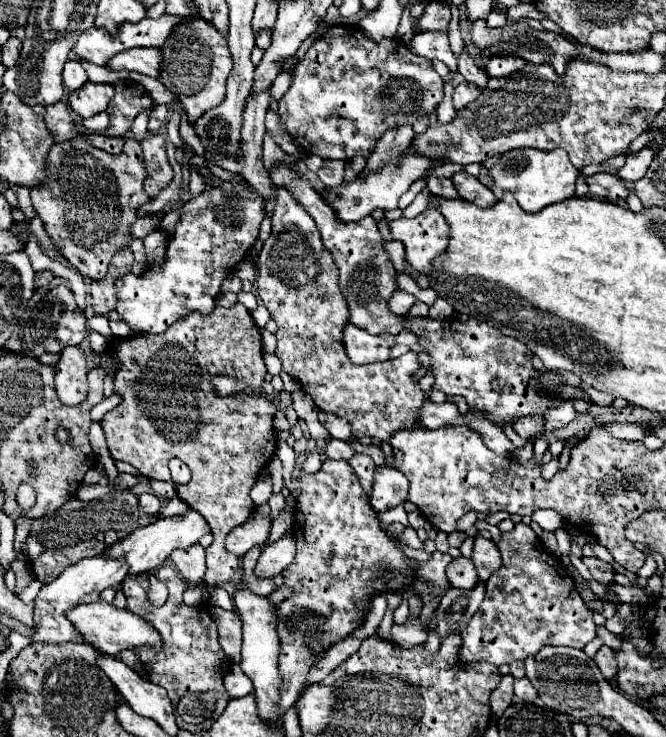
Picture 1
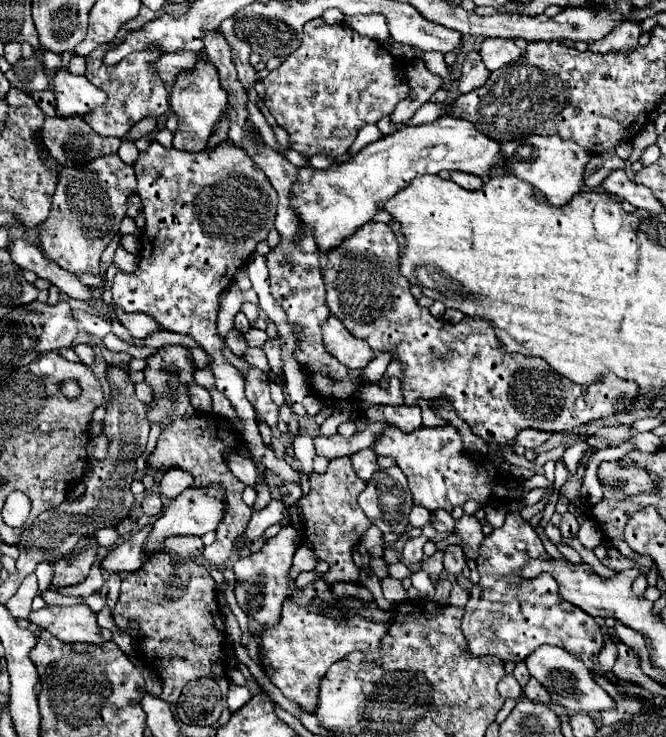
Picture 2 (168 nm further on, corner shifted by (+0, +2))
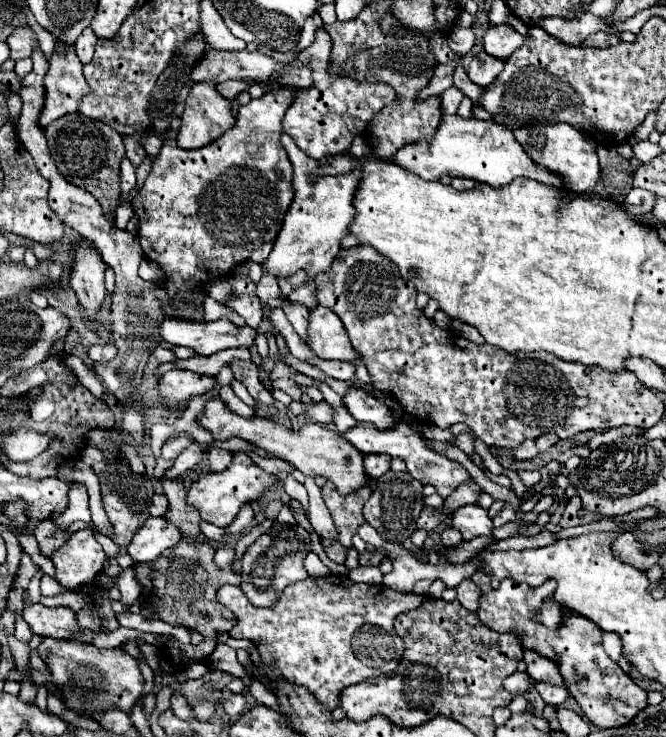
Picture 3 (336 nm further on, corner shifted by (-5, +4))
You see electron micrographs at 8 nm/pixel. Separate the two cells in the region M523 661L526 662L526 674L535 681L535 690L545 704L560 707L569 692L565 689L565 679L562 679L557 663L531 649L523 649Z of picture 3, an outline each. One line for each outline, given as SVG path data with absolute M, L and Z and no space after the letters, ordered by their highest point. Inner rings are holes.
M523 649L523 661L526 662L526 674L531 681L565 688L565 679L562 679L561 670L558 670L558 665L553 660L538 654L536 650Z
M544 682L535 683L535 690L542 697L548 706L560 707L569 696L568 689L562 686L554 686Z

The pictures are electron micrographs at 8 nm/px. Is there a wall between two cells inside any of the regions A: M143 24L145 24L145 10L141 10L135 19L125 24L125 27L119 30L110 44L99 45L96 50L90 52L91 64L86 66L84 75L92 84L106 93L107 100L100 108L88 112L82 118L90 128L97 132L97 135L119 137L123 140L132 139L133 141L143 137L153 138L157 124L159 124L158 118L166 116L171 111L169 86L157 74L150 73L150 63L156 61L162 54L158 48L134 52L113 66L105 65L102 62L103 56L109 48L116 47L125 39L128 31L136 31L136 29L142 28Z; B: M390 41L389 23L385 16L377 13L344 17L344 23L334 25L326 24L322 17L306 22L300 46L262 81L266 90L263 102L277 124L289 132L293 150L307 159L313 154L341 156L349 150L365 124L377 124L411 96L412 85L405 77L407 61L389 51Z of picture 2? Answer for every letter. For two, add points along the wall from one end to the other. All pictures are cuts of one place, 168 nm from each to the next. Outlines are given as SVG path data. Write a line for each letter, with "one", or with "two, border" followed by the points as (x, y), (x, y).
A: two, border (157, 119), (152, 115), (146, 115), (139, 119), (129, 129), (124, 138)
B: two, border (344, 23), (362, 35), (387, 44)

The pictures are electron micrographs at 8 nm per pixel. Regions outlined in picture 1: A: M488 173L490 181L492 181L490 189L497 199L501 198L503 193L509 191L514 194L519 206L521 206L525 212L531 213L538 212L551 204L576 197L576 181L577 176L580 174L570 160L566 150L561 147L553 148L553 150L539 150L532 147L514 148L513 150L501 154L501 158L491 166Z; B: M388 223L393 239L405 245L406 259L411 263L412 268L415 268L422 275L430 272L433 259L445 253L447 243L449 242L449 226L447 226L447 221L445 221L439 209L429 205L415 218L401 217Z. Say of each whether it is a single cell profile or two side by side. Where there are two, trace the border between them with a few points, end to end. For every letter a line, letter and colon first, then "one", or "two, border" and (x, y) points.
A: one
B: one

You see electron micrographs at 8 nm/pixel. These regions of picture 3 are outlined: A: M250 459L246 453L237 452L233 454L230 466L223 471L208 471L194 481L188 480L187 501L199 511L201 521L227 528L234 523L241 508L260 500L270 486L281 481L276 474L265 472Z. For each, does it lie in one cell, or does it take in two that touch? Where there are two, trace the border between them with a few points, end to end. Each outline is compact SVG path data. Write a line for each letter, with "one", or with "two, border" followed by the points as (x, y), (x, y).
A: one

